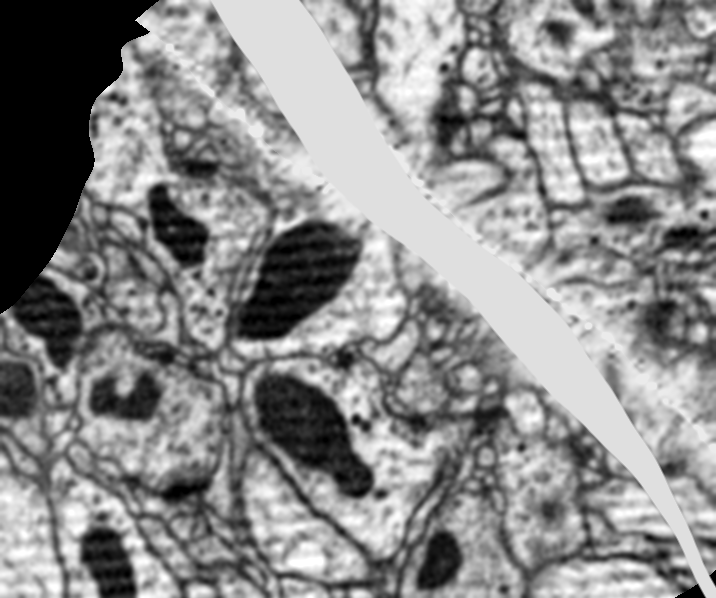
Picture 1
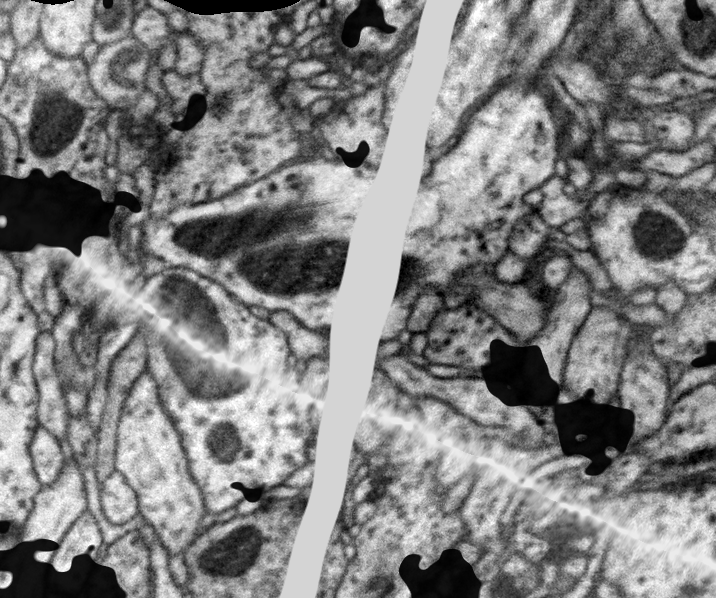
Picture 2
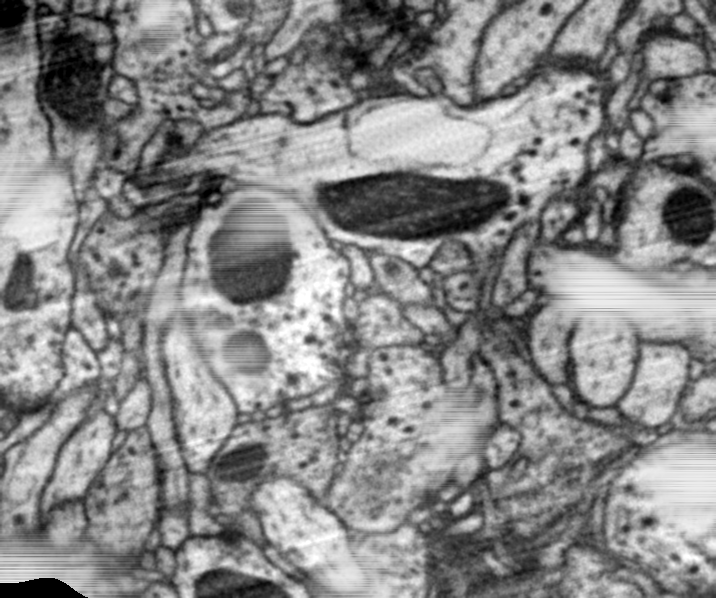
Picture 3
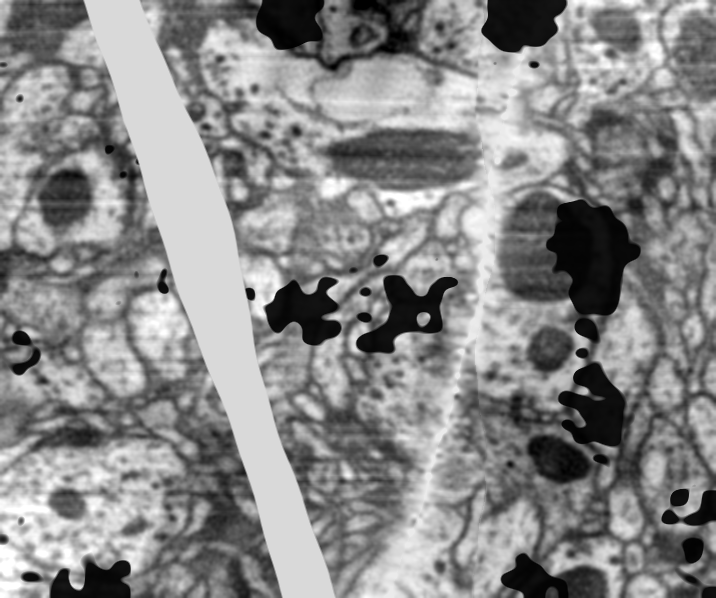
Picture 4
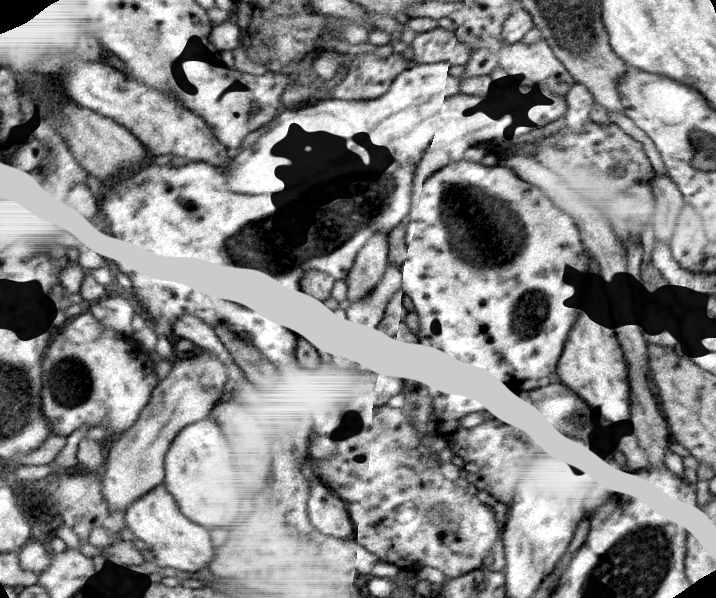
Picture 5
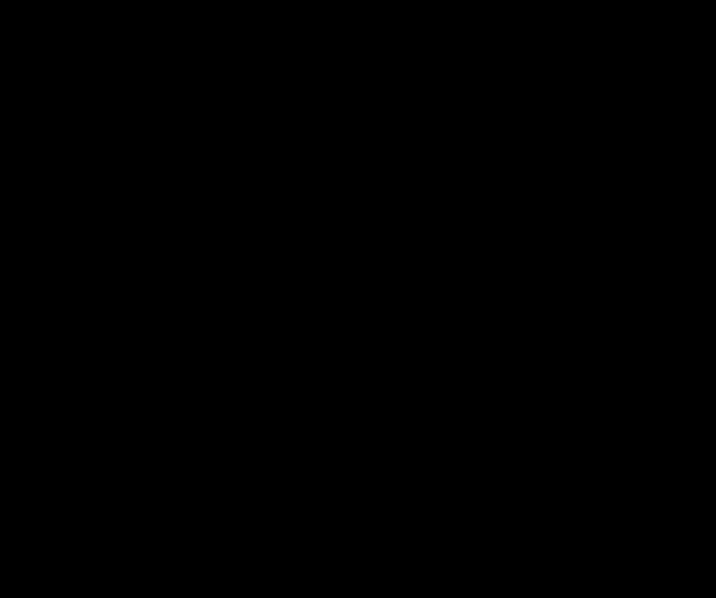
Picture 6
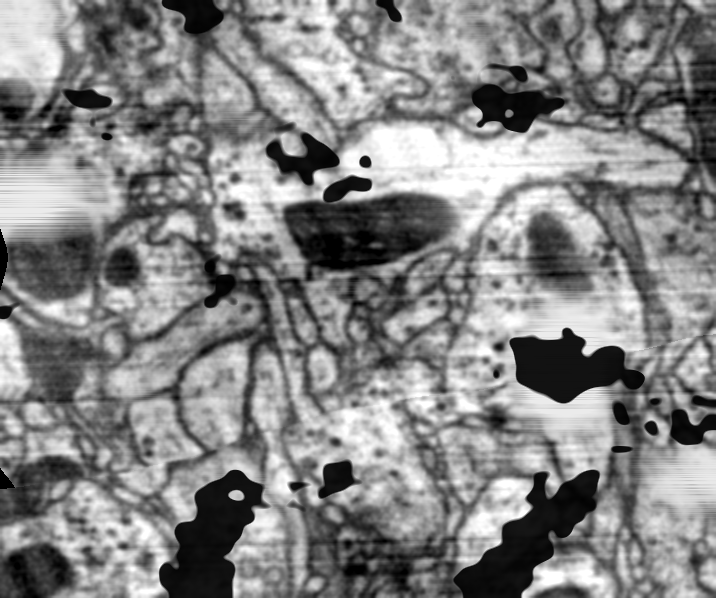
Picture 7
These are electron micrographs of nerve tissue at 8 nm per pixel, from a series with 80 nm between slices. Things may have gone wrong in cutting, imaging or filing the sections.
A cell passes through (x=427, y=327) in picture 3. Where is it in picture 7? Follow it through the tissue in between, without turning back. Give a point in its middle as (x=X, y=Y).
(x=430, y=307)

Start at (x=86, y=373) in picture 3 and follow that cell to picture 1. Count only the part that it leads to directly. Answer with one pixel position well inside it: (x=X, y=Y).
(x=200, y=596)

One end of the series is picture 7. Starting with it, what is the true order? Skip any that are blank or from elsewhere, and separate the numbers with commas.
7, 5, 3, 4, 2, 1

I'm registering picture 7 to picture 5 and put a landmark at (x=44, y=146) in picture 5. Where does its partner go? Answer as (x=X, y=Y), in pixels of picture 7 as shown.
(x=159, y=57)

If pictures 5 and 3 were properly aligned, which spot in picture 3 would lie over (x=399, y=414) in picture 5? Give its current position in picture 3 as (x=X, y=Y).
(x=377, y=360)

